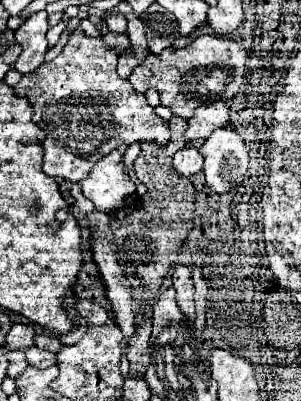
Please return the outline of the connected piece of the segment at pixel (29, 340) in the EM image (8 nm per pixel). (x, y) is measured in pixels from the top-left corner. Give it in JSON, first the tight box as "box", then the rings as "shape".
{"box":[5,324,35,350],"shape":[[[13,324],[9,334],[7,334],[7,344],[5,348],[9,350],[25,350],[25,348],[31,348],[35,342],[35,330],[33,326],[25,326],[25,324]]]}

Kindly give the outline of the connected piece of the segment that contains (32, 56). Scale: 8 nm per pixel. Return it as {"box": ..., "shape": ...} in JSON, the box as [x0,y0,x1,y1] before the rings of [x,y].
{"box":[15,12,51,74],"shape":[[[37,12],[33,14],[17,32],[17,44],[23,48],[19,60],[15,62],[17,72],[21,74],[29,74],[33,70],[37,70],[43,62],[45,62],[45,52],[51,48],[47,42],[47,12]]]}

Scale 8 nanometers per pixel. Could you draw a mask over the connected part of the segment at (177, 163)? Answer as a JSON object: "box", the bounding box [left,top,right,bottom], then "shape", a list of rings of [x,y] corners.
{"box":[173,146,203,176],"shape":[[[185,146],[173,156],[173,166],[181,176],[193,176],[203,170],[203,156],[197,148]]]}

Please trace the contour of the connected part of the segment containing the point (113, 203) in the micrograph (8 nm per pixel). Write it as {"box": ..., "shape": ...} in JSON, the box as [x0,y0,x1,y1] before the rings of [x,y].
{"box":[79,150,135,212],"shape":[[[119,150],[103,156],[79,186],[83,196],[89,198],[99,212],[115,210],[125,196],[135,192],[135,184],[121,164]]]}

